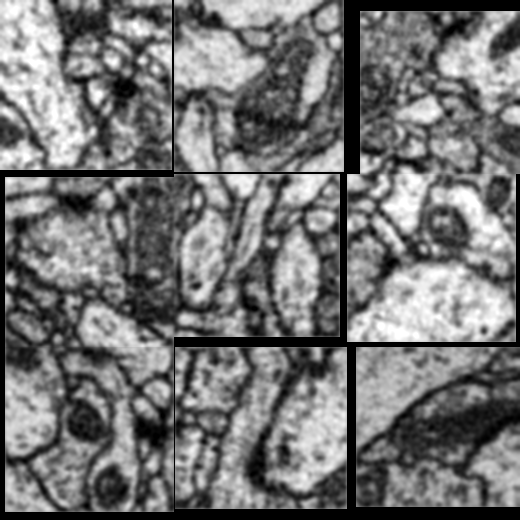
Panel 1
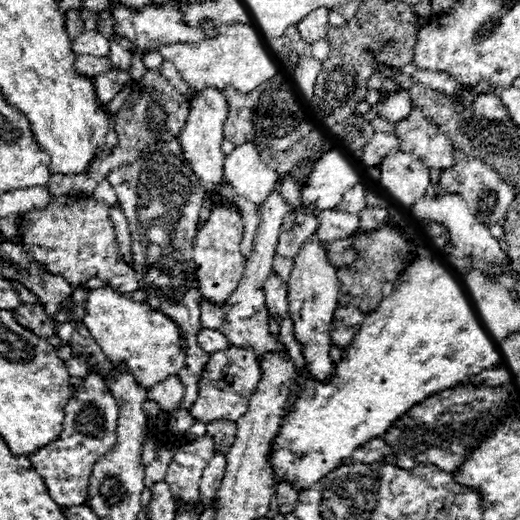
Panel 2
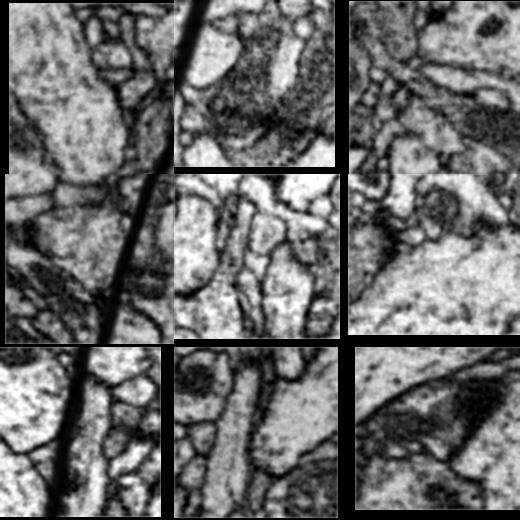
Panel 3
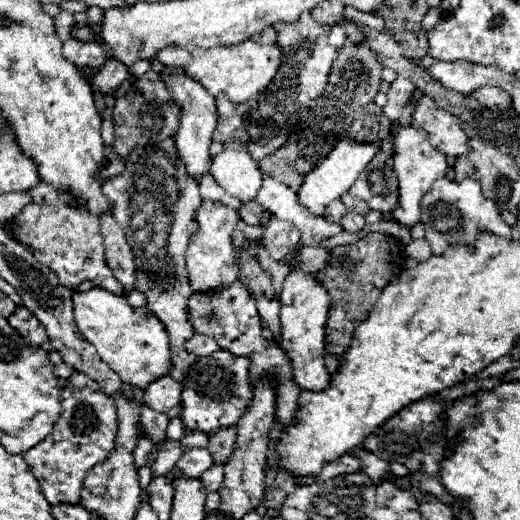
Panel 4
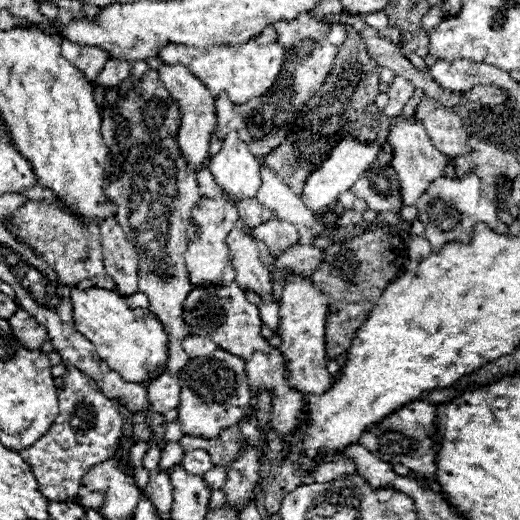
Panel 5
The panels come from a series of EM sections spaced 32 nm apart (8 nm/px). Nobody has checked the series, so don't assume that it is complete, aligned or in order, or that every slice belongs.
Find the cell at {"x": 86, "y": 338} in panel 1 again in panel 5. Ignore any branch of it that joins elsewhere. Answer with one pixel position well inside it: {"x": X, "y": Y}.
{"x": 130, "y": 340}

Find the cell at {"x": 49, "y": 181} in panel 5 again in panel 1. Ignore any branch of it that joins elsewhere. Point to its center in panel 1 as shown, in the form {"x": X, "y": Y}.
{"x": 18, "y": 38}

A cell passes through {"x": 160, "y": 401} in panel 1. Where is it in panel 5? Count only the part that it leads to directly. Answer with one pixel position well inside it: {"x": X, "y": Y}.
{"x": 164, "y": 394}

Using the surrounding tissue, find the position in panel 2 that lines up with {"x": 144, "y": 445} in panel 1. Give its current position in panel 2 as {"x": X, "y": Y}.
{"x": 148, "y": 451}

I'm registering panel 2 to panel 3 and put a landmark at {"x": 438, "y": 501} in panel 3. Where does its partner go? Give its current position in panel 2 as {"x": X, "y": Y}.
{"x": 439, "y": 512}

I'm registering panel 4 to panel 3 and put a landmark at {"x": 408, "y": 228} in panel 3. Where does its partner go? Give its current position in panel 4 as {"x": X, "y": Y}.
{"x": 414, "y": 243}

